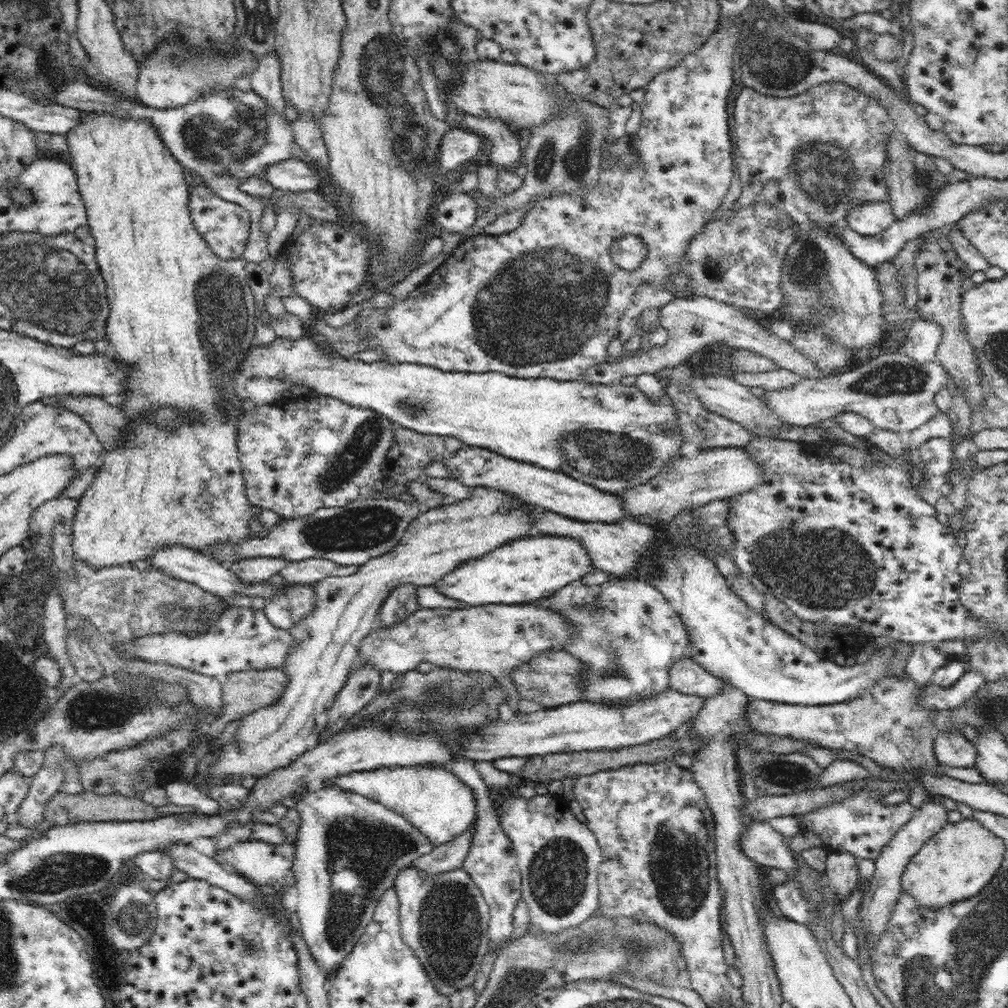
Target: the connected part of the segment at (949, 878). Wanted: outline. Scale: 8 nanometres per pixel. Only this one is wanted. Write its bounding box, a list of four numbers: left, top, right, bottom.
[900,818,1006,908]

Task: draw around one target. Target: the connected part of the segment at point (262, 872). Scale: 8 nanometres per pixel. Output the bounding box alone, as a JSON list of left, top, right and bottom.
[221,839,294,888]

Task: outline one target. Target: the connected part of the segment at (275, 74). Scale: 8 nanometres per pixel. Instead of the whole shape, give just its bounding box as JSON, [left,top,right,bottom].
[248,50,288,111]

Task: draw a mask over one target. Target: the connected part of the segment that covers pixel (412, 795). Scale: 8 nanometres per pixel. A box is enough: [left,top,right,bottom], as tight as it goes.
[336,766,478,846]

